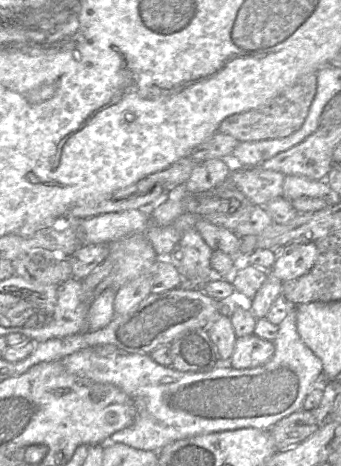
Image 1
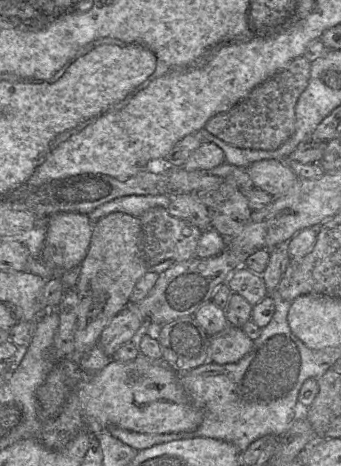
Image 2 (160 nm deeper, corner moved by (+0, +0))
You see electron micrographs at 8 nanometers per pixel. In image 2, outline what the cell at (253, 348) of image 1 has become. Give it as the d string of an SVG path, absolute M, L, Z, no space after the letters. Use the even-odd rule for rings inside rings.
M229 325L210 337L209 361L217 364L236 363L253 347L250 339L241 328Z

